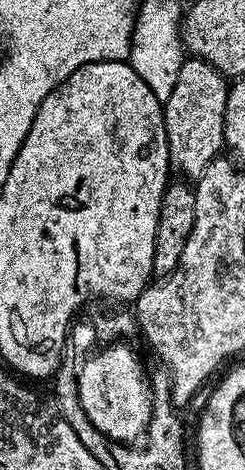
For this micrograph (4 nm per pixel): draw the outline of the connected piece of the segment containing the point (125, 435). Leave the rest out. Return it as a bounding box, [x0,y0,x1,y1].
[77,345,153,444]

